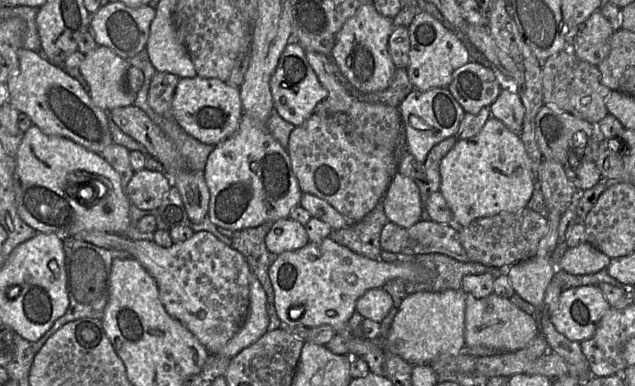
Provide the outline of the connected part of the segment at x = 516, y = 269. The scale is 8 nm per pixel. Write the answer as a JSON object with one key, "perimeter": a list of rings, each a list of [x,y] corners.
{"perimeter":[[[535,255],[534,257],[530,259],[511,265],[507,269],[507,277],[509,278],[509,281],[515,293],[517,293],[522,299],[524,299],[528,303],[535,306],[538,310],[542,310],[547,286],[549,285],[556,271],[562,271],[562,270],[557,269],[557,264],[552,264],[552,261],[549,258]]]}

